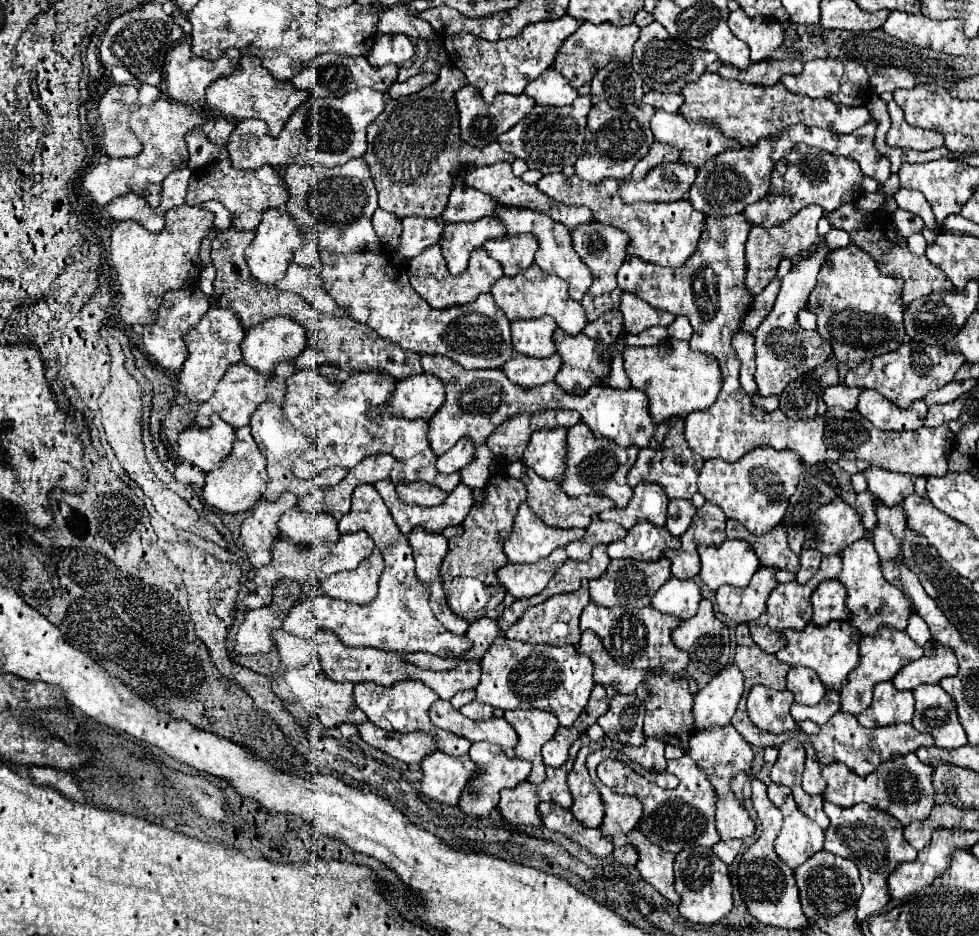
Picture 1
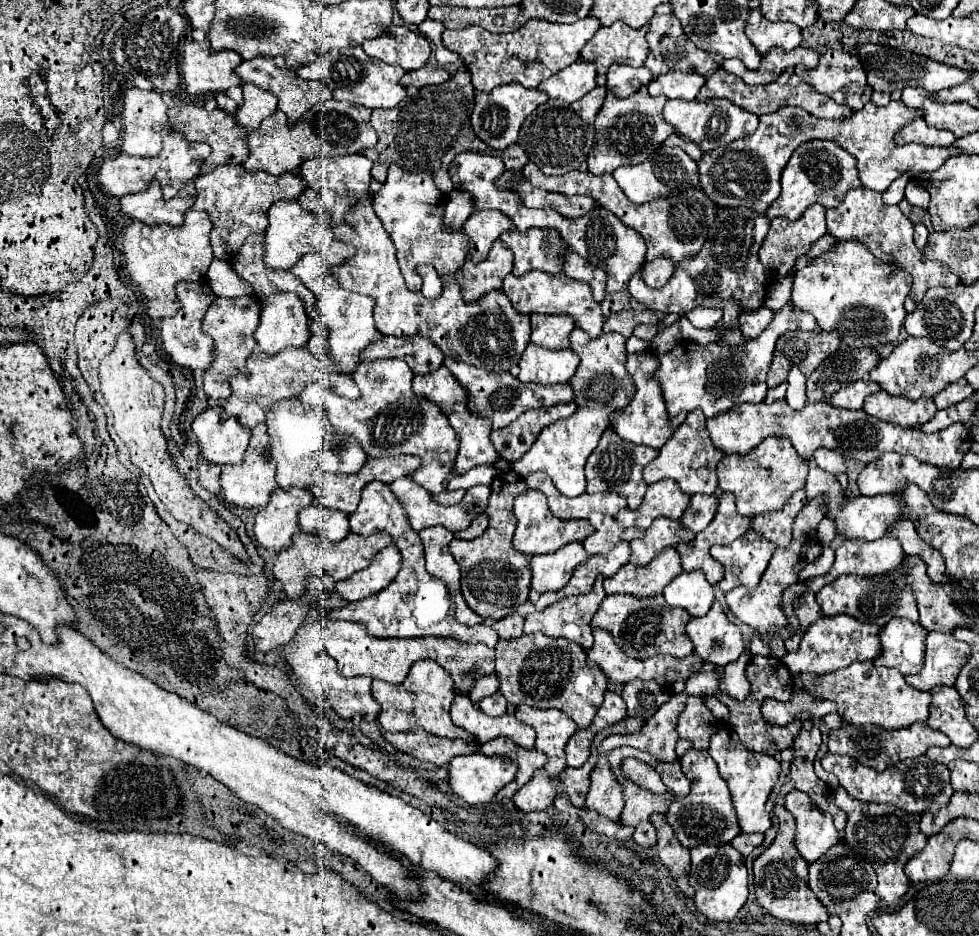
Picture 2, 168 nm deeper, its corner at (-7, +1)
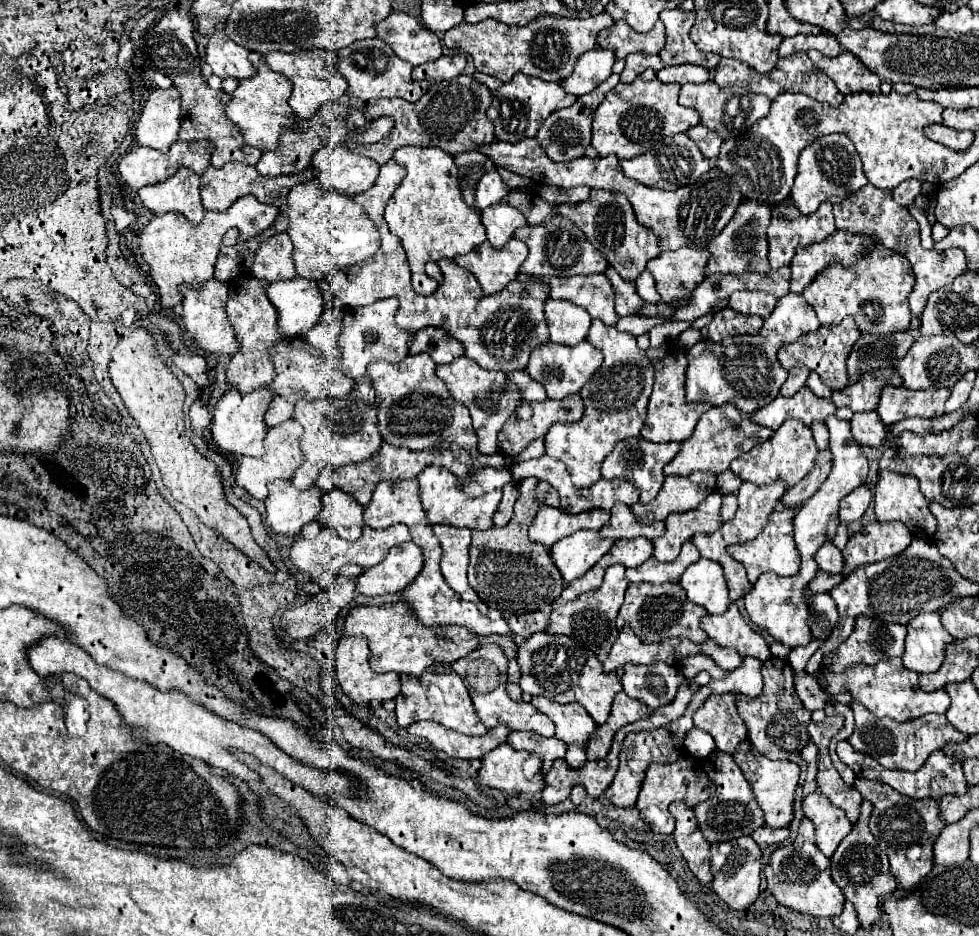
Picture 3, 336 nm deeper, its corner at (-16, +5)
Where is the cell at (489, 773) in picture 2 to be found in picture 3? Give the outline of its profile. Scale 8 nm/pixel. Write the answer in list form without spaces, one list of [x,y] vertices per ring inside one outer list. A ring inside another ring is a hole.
[[[508,744],[498,746],[482,758],[480,782],[502,792],[542,792],[542,758],[530,752],[518,752]]]

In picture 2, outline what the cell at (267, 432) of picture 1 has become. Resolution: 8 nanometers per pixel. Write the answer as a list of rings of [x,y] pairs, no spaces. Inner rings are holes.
[[[295,398],[293,400],[279,400],[267,412],[267,434],[271,442],[271,454],[277,460],[277,484],[283,490],[291,486],[309,488],[313,484],[315,472],[337,472],[337,474],[355,474],[363,468],[367,456],[359,448],[359,444],[351,438],[345,440],[341,450],[331,448],[333,428],[329,424],[327,414],[319,414],[313,410],[303,408]]]

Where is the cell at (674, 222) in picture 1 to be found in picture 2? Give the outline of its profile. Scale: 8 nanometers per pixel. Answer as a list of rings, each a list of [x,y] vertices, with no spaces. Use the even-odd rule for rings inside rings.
[[[529,162],[523,168],[523,174],[529,178],[533,186],[545,188],[549,192],[559,192],[565,196],[591,196],[599,206],[613,212],[625,226],[635,228],[645,238],[645,244],[647,244],[645,260],[647,262],[653,262],[655,258],[671,258],[673,262],[681,262],[683,258],[691,258],[699,254],[709,234],[709,226],[715,220],[715,204],[699,188],[689,188],[677,196],[659,198],[647,204],[633,204],[623,194],[623,190],[619,188],[619,184],[615,182],[611,174],[593,176],[589,172],[583,174],[575,170],[565,176],[545,176],[533,162]]]

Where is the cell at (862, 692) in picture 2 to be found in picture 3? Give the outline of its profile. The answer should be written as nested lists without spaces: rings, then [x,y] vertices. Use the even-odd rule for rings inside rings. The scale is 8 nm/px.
[[[890,658],[890,660],[878,662],[874,666],[856,664],[842,674],[832,674],[832,672],[818,670],[816,676],[820,676],[822,682],[826,680],[826,690],[830,690],[832,694],[838,694],[838,692],[846,690],[846,692],[852,694],[854,700],[864,704],[874,716],[888,716],[888,718],[894,718],[898,722],[914,720],[914,718],[920,718],[924,714],[930,714],[930,712],[946,714],[946,710],[950,706],[950,696],[946,694],[946,690],[924,692],[918,684],[918,674],[908,670],[902,664],[902,658]]]

